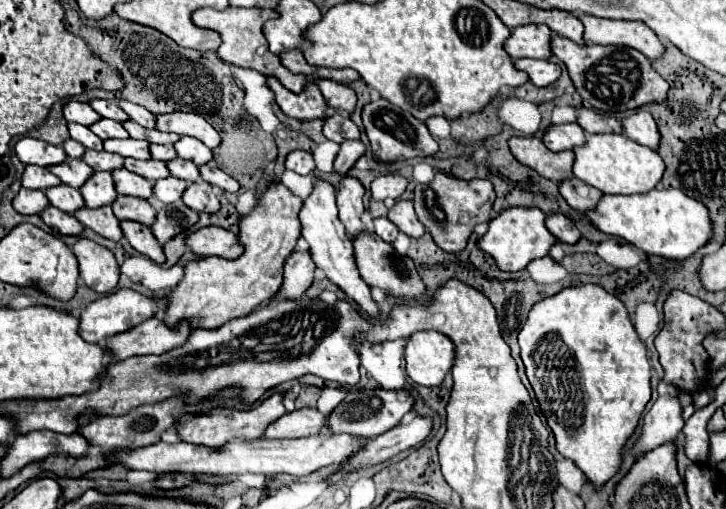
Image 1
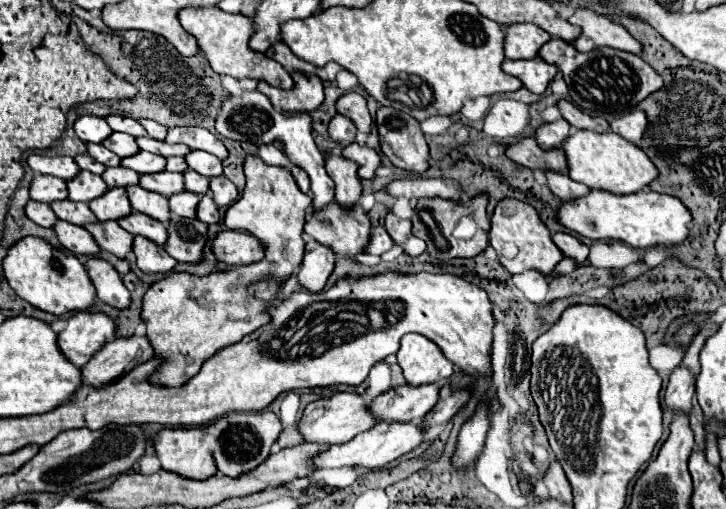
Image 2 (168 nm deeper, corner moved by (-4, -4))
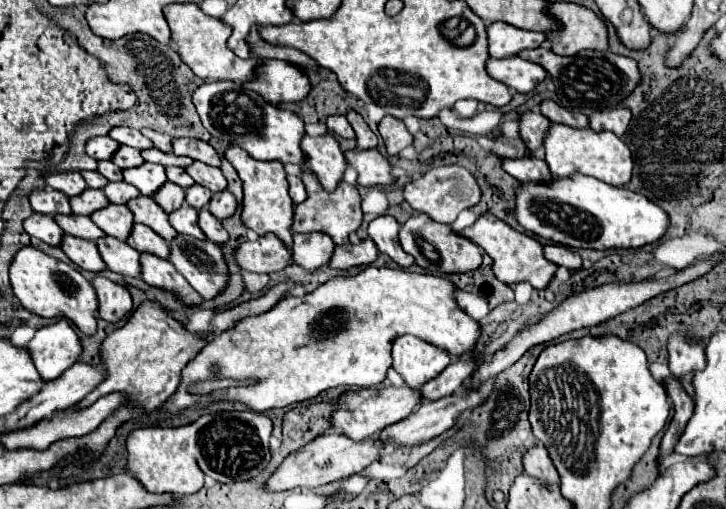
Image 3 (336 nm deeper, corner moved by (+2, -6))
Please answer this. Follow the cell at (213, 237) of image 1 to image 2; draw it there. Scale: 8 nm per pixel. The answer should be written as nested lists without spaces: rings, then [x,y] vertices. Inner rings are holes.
[[[234,230],[220,232],[214,240],[212,250],[220,262],[230,266],[246,266],[264,258],[264,244],[260,240]]]

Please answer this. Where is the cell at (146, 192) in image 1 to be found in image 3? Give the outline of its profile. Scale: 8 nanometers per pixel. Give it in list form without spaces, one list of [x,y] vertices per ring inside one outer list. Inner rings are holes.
[[[140,194],[138,198],[128,200],[126,206],[134,214],[134,222],[140,222],[140,224],[150,226],[164,240],[172,240],[176,236],[176,230],[168,222],[168,214],[154,202],[154,198],[148,198],[148,196],[142,196]]]

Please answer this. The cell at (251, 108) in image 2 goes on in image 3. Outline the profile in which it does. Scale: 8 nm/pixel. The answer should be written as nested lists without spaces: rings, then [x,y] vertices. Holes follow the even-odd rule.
[[[206,82],[194,92],[192,98],[204,128],[214,138],[244,148],[256,160],[278,160],[282,164],[306,168],[306,156],[300,148],[300,142],[304,138],[304,122],[294,112],[280,110],[264,102],[262,96],[240,88],[238,82]]]

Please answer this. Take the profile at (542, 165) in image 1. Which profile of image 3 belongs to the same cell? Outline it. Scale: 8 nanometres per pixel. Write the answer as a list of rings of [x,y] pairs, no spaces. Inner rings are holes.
[[[498,136],[492,152],[498,154],[500,158],[524,158],[524,156],[528,154],[528,148],[526,148],[526,144],[522,142],[522,138],[508,140],[508,138],[504,138],[504,136]]]

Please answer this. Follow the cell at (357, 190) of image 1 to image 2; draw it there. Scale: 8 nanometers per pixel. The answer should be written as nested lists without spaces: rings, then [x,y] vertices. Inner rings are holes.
[[[324,154],[324,166],[328,176],[332,176],[336,184],[336,202],[344,206],[352,206],[358,202],[362,194],[362,184],[358,178],[358,164],[334,154]]]

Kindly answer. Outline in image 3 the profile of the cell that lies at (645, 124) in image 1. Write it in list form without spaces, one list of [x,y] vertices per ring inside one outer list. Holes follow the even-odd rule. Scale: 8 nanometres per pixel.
[[[606,108],[606,110],[600,110],[590,116],[590,128],[596,132],[610,130],[616,136],[622,136],[630,124],[630,118],[632,118],[632,114],[626,108],[614,108],[614,110]]]

